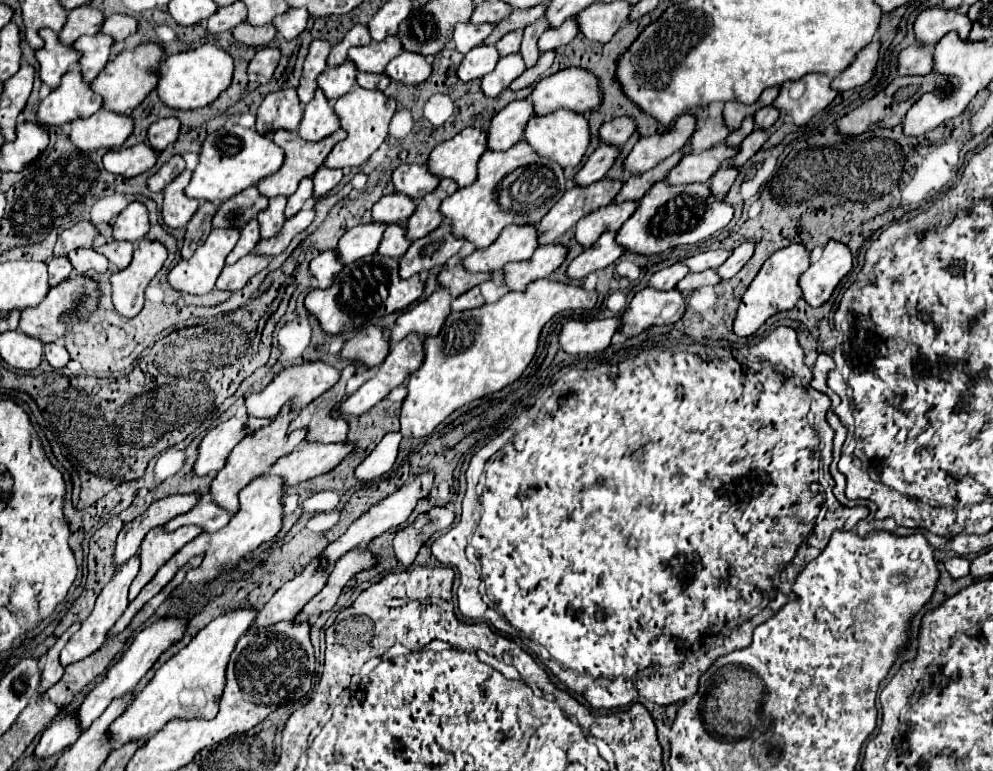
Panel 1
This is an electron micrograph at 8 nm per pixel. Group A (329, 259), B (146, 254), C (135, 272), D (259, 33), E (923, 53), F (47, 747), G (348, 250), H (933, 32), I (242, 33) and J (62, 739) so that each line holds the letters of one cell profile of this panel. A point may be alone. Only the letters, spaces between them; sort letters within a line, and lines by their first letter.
A
B C
D I
E
F J
G
H

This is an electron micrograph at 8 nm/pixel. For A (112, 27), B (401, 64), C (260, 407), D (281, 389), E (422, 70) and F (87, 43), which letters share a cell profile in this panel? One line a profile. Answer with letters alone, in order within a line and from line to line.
A
B E
C D
F

